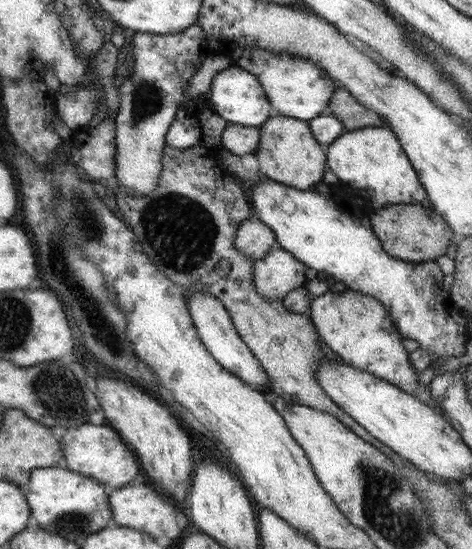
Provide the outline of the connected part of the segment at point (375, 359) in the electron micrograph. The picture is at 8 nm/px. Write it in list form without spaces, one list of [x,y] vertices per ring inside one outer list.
[[[347,289],[343,292],[327,291],[312,299],[308,314],[313,317],[313,325],[317,326],[317,333],[325,345],[342,357],[344,363],[376,374],[414,396],[420,395],[418,372],[412,368],[407,351],[403,349],[403,334],[397,333],[396,322],[380,301]]]

